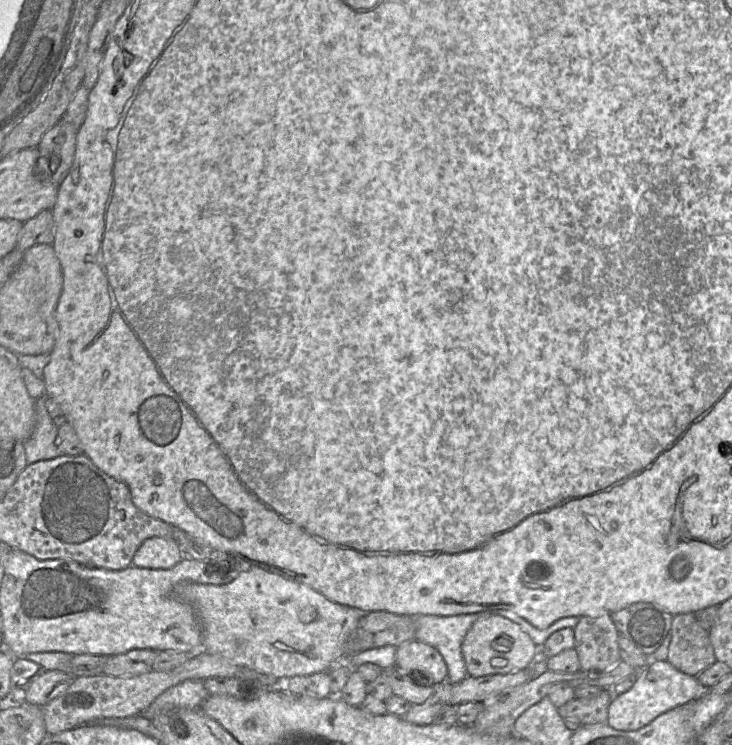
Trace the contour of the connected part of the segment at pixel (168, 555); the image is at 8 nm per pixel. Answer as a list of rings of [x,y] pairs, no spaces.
[[[154,537],[147,539],[135,553],[132,566],[146,569],[170,569],[185,556],[174,539]]]

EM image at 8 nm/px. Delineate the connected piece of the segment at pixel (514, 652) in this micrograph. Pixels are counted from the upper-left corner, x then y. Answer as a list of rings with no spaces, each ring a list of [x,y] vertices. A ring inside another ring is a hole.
[[[492,612],[481,616],[467,631],[462,642],[462,655],[469,676],[507,674],[527,669],[539,657],[539,647],[521,627],[508,618]]]

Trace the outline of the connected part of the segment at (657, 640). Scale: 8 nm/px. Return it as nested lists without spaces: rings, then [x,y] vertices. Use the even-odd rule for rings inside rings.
[[[638,602],[609,614],[618,632],[652,658],[671,629],[673,616],[661,606]]]

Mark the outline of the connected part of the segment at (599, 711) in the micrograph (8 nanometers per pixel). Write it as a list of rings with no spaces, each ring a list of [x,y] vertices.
[[[602,689],[592,698],[574,698],[560,706],[558,713],[564,718],[577,718],[582,726],[596,723],[606,723],[608,707],[613,698],[610,689]]]

